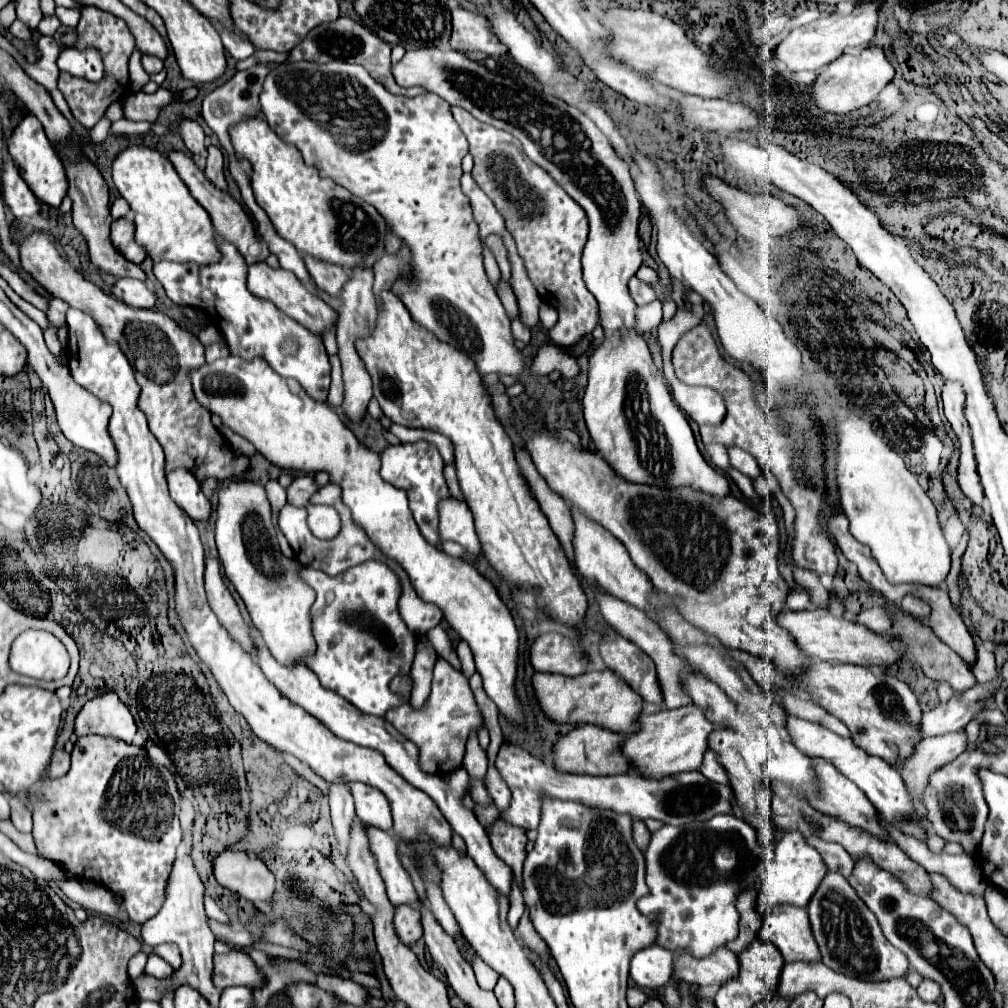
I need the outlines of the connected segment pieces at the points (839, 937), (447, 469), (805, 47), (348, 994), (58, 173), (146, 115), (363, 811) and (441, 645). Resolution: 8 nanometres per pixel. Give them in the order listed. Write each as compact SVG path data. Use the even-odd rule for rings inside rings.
M828 873L824 877L824 883L820 883L808 903L808 915L822 963L832 971L860 981L888 981L906 975L910 967L908 957L904 957L904 953L900 953L900 949L882 935L874 913L866 909L864 901L840 873Z
M453 464L444 466L443 473L451 495L456 497L456 499L460 499L460 501L464 501L464 496L460 491L460 486L455 472L456 470Z
M866 1L856 5L856 9L850 15L828 15L808 25L796 27L776 47L776 59L784 63L788 71L818 71L824 65L832 63L836 57L840 57L846 49L866 45L868 41L874 39L878 9L880 9L878 1Z
M318 977L316 983L324 989L332 989L332 991L340 991L340 997L344 1001L348 1001L350 1005L366 1005L368 1001L368 991L366 987L354 983L354 981L346 981L346 979L340 979L340 977Z
M26 115L8 135L8 153L14 161L14 165L20 169L20 175L24 177L26 185L32 189L32 193L46 205L50 207L60 207L62 199L66 197L66 173L64 173L64 165L54 149L54 145L48 141L44 127L40 125L40 121L36 121L34 115Z
M159 87L156 93L148 95L148 93L132 93L126 101L124 101L124 119L130 119L130 121L148 121L148 123L154 123L158 119L158 109L164 107L166 103L172 103L172 97L174 93Z
M350 783L350 791L356 801L356 815L366 823L380 827L384 831L392 829L392 811L390 801L372 785L366 783Z
M438 625L438 627L432 627L432 629L426 633L426 639L434 645L434 649L436 649L436 653L438 653L440 657L448 659L448 663L450 663L452 667L460 669L460 661L458 661L458 657L456 657L456 651L454 651L454 647L452 647L452 641L448 639L448 635L444 633L444 629L442 629L440 625Z

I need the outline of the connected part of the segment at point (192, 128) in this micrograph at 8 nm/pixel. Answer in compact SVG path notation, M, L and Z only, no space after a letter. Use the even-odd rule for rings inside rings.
M182 119L182 121L178 123L178 135L182 137L184 145L188 147L188 151L190 151L192 155L200 155L200 153L206 151L206 145L204 145L206 135L204 135L202 127L200 127L196 121L192 121L192 119Z

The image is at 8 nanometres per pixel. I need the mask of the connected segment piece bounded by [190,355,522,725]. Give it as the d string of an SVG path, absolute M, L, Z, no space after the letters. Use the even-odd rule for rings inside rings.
M230 355L226 359L206 363L200 369L192 371L192 385L196 401L210 409L212 413L220 415L222 423L232 429L234 433L248 439L260 455L264 455L272 465L280 469L290 469L298 473L314 473L314 471L326 471L330 475L330 483L336 483L342 487L342 503L350 509L352 521L356 521L358 527L362 527L368 535L368 539L390 559L394 559L410 577L412 587L416 593L428 601L440 607L444 613L444 619L448 625L470 645L476 661L476 671L482 677L484 691L488 697L498 705L500 713L504 713L514 725L520 725L522 721L522 709L516 699L514 691L514 679L516 679L516 651L518 651L518 631L514 625L514 619L506 605L500 601L494 585L484 579L472 565L468 565L462 559L446 555L442 549L430 545L424 535L420 533L412 511L408 507L408 497L404 489L398 489L380 477L380 455L370 451L366 445L362 445L356 435L340 421L340 417L326 405L312 401L306 391L300 387L296 379L284 379L276 375L270 365L264 359L256 361L240 361L240 357Z

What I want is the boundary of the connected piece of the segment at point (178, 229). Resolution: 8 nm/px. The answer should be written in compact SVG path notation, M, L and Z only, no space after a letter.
M128 147L114 159L112 177L120 195L128 201L134 213L136 241L144 245L154 263L166 259L176 263L212 265L222 259L210 215L190 195L166 155L146 147Z

